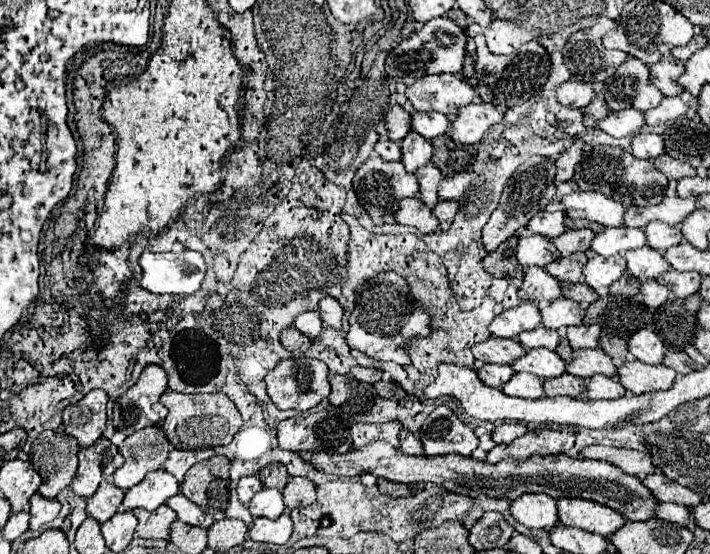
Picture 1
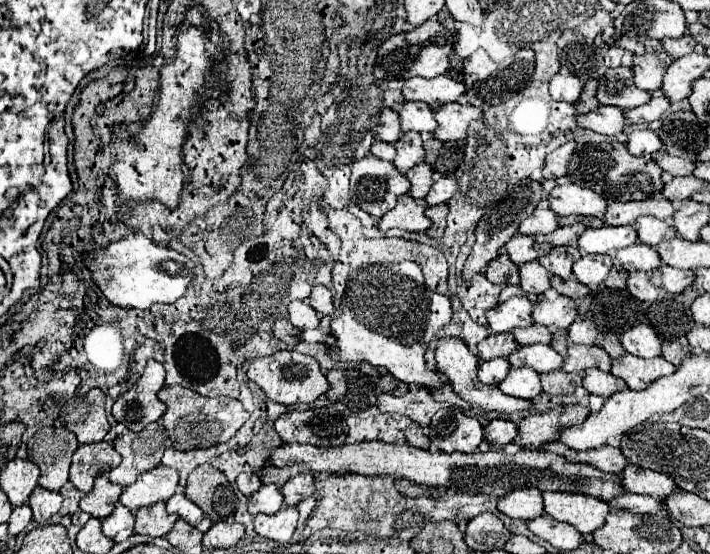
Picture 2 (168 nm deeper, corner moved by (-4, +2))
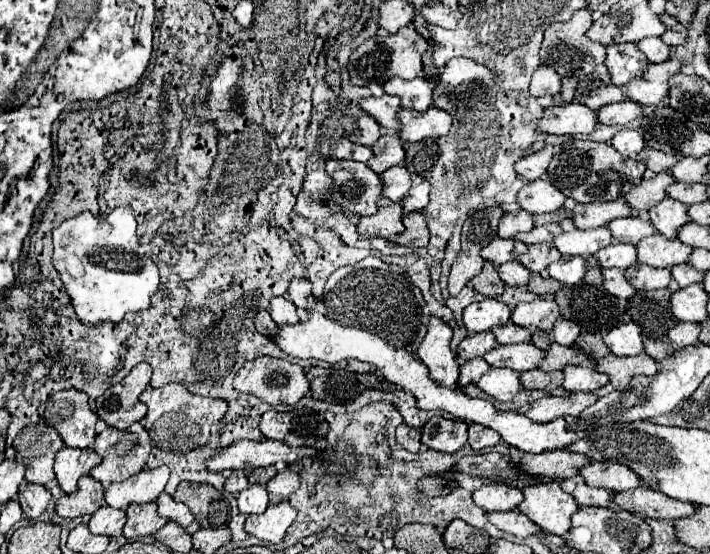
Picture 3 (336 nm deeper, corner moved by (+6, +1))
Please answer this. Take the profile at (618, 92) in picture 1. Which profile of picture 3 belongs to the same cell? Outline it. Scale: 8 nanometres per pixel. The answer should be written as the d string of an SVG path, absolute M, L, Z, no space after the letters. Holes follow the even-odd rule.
M602 64L596 68L596 74L586 74L586 76L578 78L578 88L576 88L574 100L592 110L598 110L606 104L626 100L626 94L622 92L622 88L618 88L610 82L610 74L608 74L606 66Z

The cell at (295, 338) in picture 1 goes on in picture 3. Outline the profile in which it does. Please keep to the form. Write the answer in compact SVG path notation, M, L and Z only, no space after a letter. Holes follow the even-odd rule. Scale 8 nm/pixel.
M258 310L258 314L254 316L254 326L256 326L256 330L260 334L264 334L268 338L276 336L276 332L278 332L278 324L272 322L272 318L270 318L270 314L266 310Z

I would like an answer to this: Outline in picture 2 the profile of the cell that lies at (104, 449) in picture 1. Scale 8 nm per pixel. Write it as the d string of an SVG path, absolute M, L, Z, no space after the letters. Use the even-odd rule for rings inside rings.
M100 441L100 443L80 445L72 457L70 481L74 483L76 489L88 493L94 487L94 479L98 475L104 475L118 465L120 465L120 455L112 447L112 443Z

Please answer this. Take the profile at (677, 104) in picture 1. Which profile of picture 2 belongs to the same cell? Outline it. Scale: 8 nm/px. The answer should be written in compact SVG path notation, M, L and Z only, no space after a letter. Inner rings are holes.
M652 97L648 103L630 109L626 113L626 119L628 123L634 123L634 125L650 123L650 121L660 119L668 111L668 107L670 107L670 101L666 101L666 97Z

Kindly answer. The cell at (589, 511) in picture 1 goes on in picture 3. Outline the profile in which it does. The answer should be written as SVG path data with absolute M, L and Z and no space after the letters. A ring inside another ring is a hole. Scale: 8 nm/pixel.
M554 480L548 484L532 484L522 488L524 500L518 510L528 516L544 534L564 536L570 528L570 518L578 510L576 500L566 494Z

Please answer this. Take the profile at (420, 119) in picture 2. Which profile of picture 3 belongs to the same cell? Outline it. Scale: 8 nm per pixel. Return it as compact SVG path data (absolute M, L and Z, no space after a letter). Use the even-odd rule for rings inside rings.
M384 94L380 98L362 98L358 102L358 108L362 108L366 114L370 114L388 132L400 130L400 122L396 118L396 112L400 108L400 98L388 96L388 94Z

